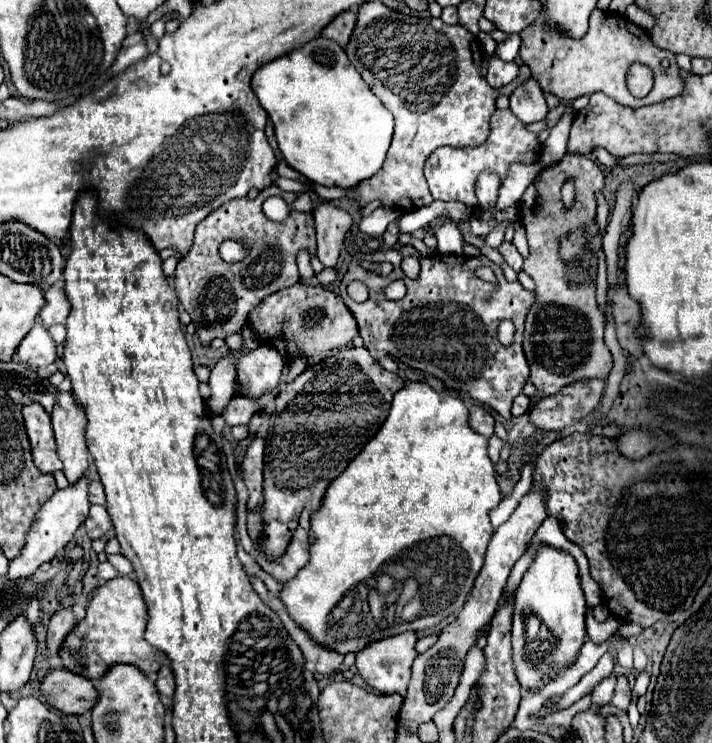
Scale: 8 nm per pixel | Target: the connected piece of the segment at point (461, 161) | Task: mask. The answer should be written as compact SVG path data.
M497 110L491 116L489 138L475 148L437 148L425 162L425 178L435 200L459 200L477 206L475 180L481 172L495 172L501 180L507 178L511 164L533 164L541 154L539 136L529 132L511 110Z

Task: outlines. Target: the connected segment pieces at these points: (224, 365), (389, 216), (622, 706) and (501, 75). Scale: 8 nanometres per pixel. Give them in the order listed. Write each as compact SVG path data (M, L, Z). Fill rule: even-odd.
M219 360L211 370L209 378L211 396L205 400L211 418L221 416L231 398L235 396L235 378L237 378L235 364L231 360Z
M379 208L379 212L373 212L369 216L363 217L359 223L359 229L363 234L367 236L373 236L373 238L379 238L387 224L397 220L401 216L401 212L395 208Z
M617 676L617 686L615 686L615 694L611 698L611 704L617 706L619 710L627 710L629 702L631 702L631 688L627 684L627 678Z
M491 56L489 66L487 66L487 84L491 88L501 88L505 84L509 84L511 80L515 80L519 72L519 66L515 62L505 62L499 60L499 56Z

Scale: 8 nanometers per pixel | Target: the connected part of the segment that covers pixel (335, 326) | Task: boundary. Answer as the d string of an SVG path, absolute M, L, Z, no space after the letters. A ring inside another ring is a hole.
M295 284L289 288L283 288L271 296L267 296L265 300L261 300L247 318L247 324L251 324L251 330L255 332L257 340L261 344L271 344L275 346L275 350L283 356L285 362L293 360L293 358L311 358L323 352L331 352L335 348L343 348L349 346L351 340L357 336L357 322L351 316L349 308L345 306L345 302L333 294L331 290L327 290L325 286L307 286L307 284Z

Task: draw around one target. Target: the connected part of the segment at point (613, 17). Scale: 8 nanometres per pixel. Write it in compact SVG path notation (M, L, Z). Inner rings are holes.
M595 8L589 18L589 30L583 38L571 38L553 26L537 20L529 28L521 32L523 36L523 48L519 50L519 56L523 62L531 68L533 78L539 82L541 90L555 94L561 100L575 100L577 96L583 94L593 94L593 92L605 92L607 96L615 98L623 106L639 108L647 104L657 104L663 102L671 96L679 96L683 90L683 78L679 76L679 66L675 60L673 52L667 52L659 48L655 42L649 40L649 32L639 28L637 24L629 22L623 16L605 12ZM661 60L669 60L667 72L657 70ZM631 64L645 64L653 70L655 76L655 92L649 92L645 98L635 98L631 96L627 88L627 72Z

